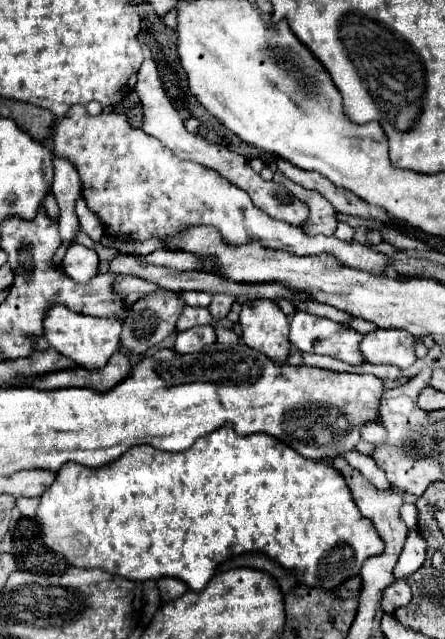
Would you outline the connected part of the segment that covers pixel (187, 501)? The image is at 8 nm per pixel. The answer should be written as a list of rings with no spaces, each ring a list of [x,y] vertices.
[[[231,428],[213,430],[211,434],[199,438],[189,450],[185,452],[163,452],[155,450],[147,444],[137,444],[129,448],[125,454],[121,454],[117,460],[99,466],[99,468],[87,468],[75,462],[67,462],[59,468],[55,482],[41,494],[39,508],[37,508],[35,522],[39,526],[39,536],[53,552],[65,556],[69,564],[79,568],[101,568],[109,574],[119,574],[129,580],[157,580],[161,576],[175,576],[189,584],[191,590],[203,590],[203,586],[209,582],[209,578],[215,574],[215,568],[229,558],[229,554],[241,554],[241,552],[265,552],[271,558],[277,558],[277,562],[287,570],[297,570],[297,580],[311,588],[321,590],[333,590],[341,582],[345,582],[351,576],[357,576],[361,570],[361,564],[375,554],[383,552],[383,540],[379,538],[375,526],[359,512],[355,506],[351,492],[347,490],[345,478],[335,470],[329,462],[309,462],[307,458],[299,458],[295,450],[289,446],[283,446],[277,438],[271,438],[267,434],[251,434],[251,436],[237,436]]]

